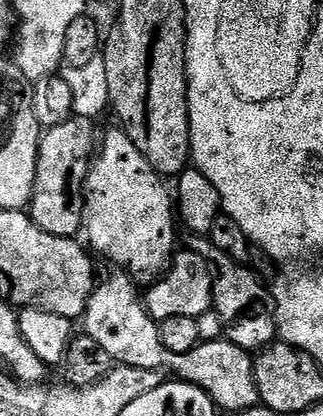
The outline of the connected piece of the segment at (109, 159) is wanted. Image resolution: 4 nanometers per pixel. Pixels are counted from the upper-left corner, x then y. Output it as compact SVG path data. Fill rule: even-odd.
M114 127L106 131L102 141L100 138L99 152L92 158L85 177L83 233L89 236L87 245L94 254L102 253L138 283L158 280L168 270L175 253L175 201L170 186L168 189L164 184L168 185L143 159L124 129Z

